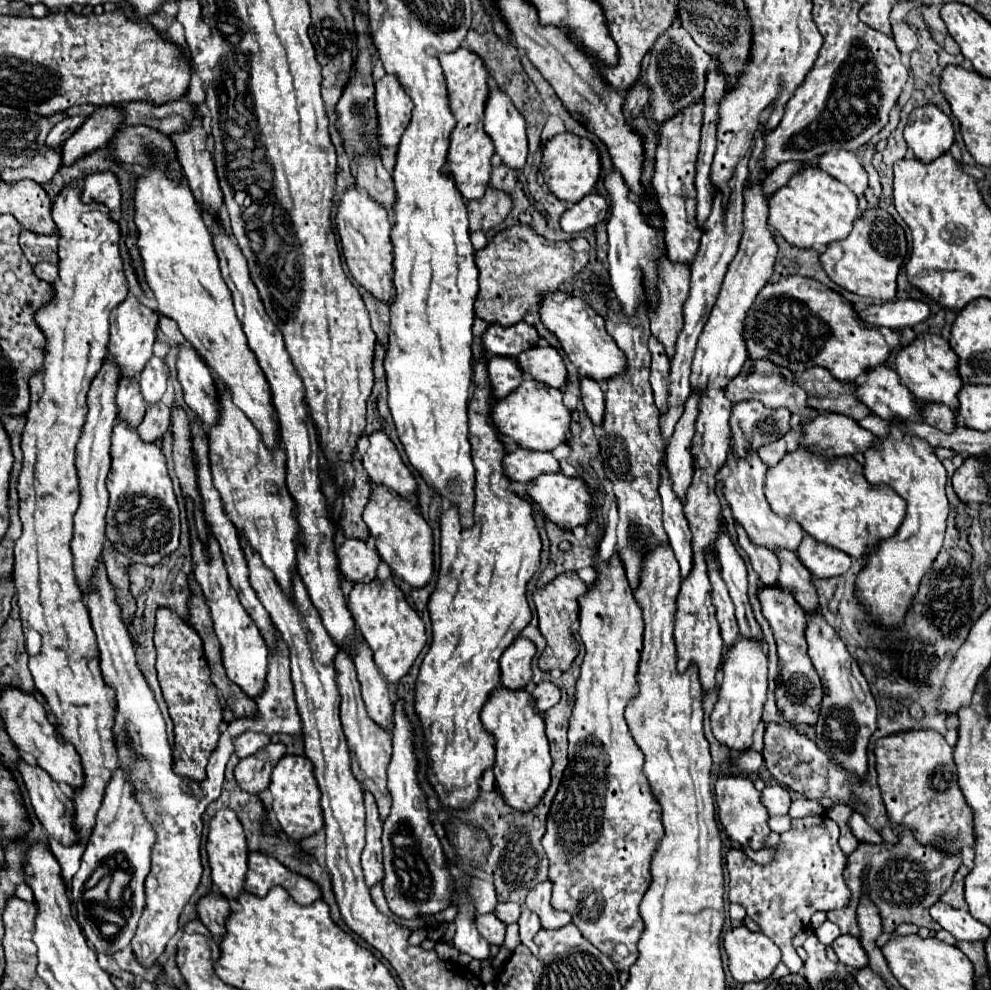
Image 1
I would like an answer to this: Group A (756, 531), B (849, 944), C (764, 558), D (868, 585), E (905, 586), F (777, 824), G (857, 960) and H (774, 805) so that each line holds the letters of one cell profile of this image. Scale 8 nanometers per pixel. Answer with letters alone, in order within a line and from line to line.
A
B G
C
D E
F
H

